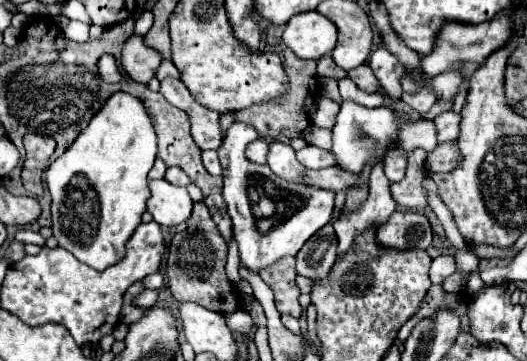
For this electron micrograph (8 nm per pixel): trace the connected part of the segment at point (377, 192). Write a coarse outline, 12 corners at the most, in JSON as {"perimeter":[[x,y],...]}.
{"perimeter":[[374,164],[368,198],[332,220],[338,256],[396,210],[384,164]]}

